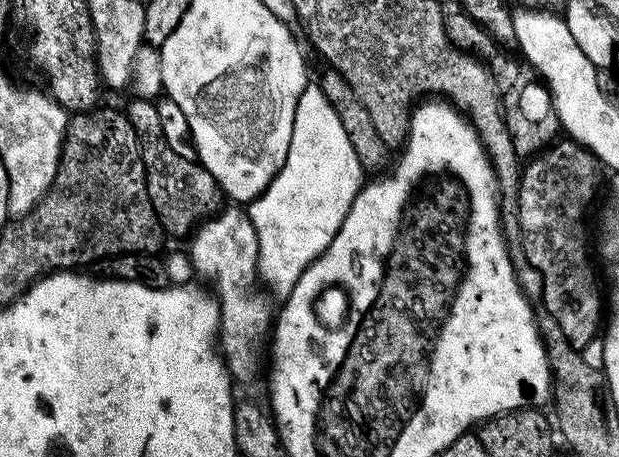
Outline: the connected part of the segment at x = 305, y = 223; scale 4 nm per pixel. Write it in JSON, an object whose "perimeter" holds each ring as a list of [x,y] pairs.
{"perimeter":[[[308,85],[297,101],[297,113],[293,117],[293,137],[289,141],[285,165],[275,174],[275,179],[265,188],[263,194],[251,200],[246,208],[246,213],[255,226],[259,238],[257,274],[269,288],[272,296],[286,297],[293,289],[293,285],[297,285],[303,270],[331,244],[364,182],[364,169],[358,163],[349,137],[345,137],[345,129],[341,129],[337,113],[329,105],[319,86]]]}

